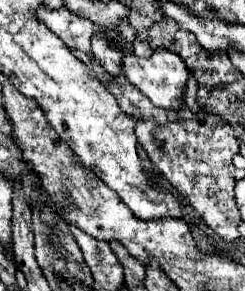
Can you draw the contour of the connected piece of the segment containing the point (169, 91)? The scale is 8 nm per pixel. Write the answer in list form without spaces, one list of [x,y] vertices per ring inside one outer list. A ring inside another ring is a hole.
[[[157,50],[151,54],[151,58],[137,58],[135,54],[127,54],[123,60],[123,70],[127,80],[133,86],[137,86],[155,106],[175,110],[175,112],[181,110],[189,70],[185,70],[185,64],[181,62],[181,58],[177,58],[177,54],[169,54],[167,50]]]

